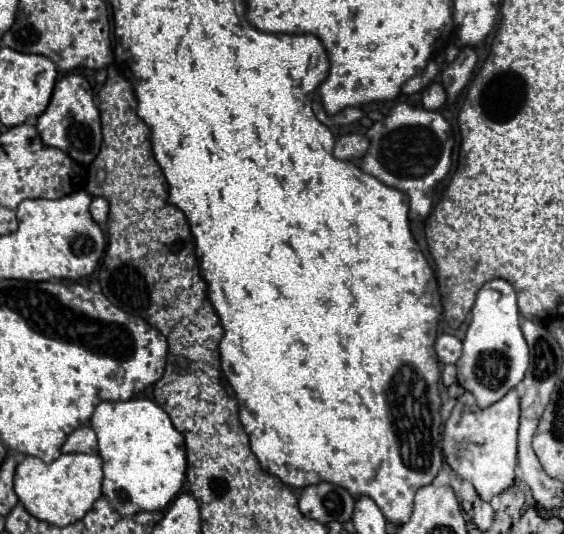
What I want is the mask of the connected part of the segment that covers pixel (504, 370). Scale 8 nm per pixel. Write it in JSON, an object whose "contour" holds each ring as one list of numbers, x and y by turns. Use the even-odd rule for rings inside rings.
{"contour":[[495,278,485,282,477,292,471,316,463,340,463,356,457,360,457,380,475,396,479,408,487,408,523,380,529,366,529,348,521,332,515,290,507,280]]}

